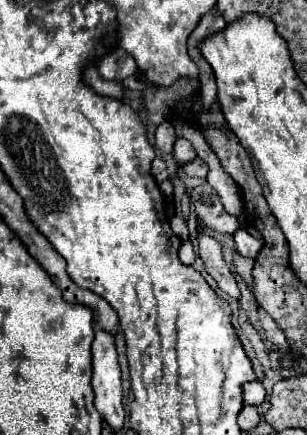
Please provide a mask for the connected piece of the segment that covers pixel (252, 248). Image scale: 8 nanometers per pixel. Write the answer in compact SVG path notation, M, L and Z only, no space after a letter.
M245 227L243 229L239 229L235 235L235 249L237 249L237 253L241 255L241 257L247 257L247 259L255 259L257 255L259 255L259 251L261 251L261 247L263 247L263 243L257 239L257 237L253 237Z

